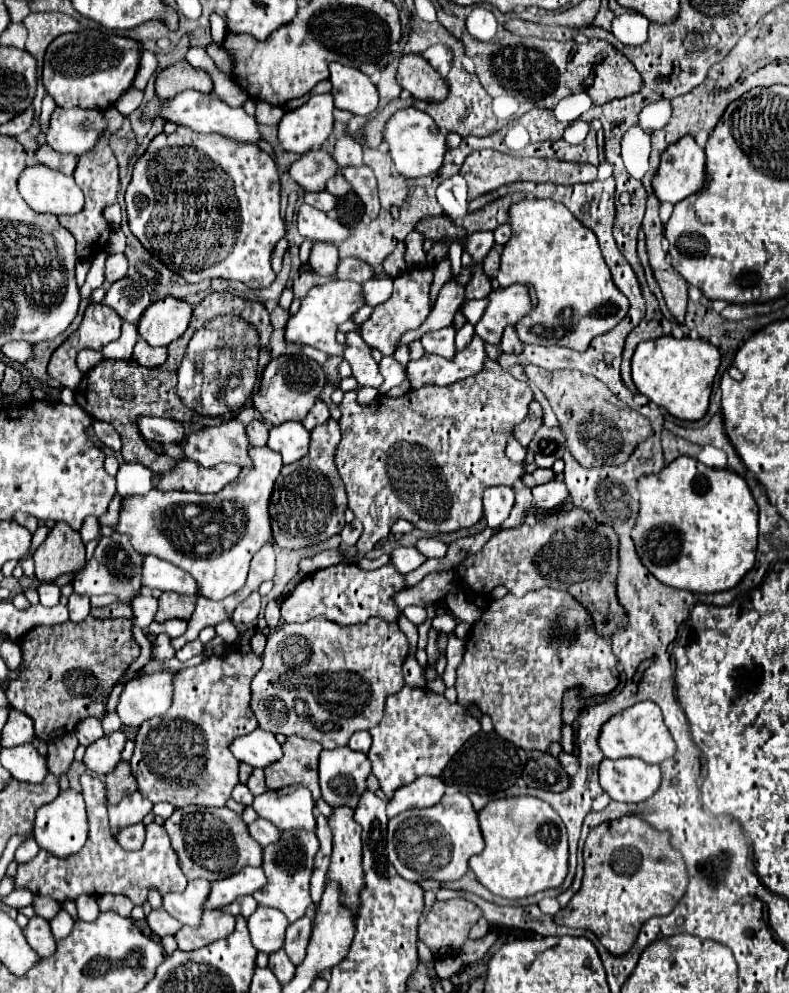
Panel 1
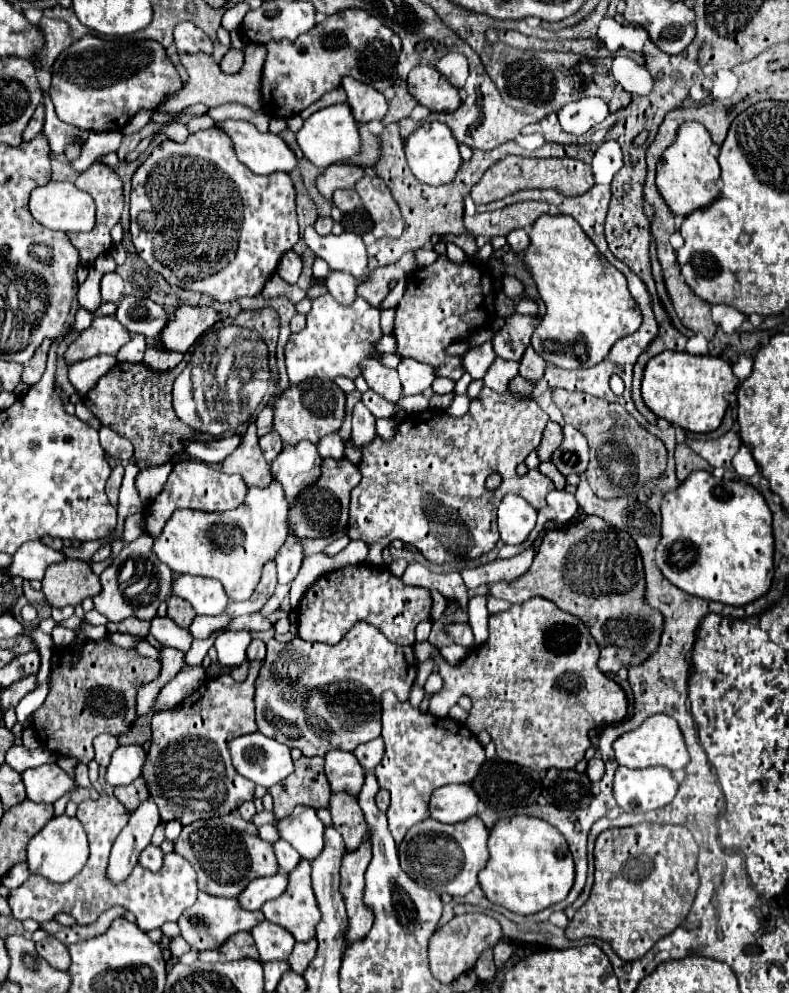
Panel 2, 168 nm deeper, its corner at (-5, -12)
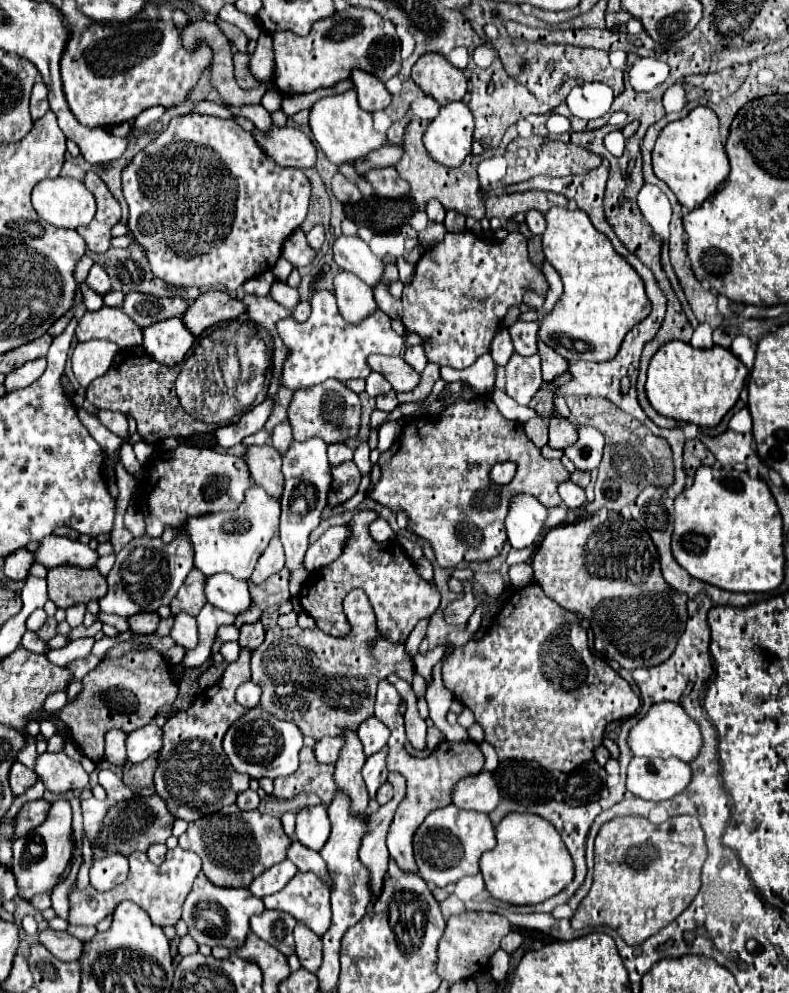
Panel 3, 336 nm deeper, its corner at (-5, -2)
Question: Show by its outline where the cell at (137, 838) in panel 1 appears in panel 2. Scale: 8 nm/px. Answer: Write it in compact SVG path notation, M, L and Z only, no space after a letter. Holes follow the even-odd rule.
M149 845L147 849L141 851L139 865L149 869L149 871L159 871L161 865L163 865L163 851L159 847L155 847L155 845Z

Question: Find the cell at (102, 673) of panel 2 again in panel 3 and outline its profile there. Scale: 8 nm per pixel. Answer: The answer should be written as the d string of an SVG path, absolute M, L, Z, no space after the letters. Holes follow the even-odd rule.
M135 651L125 659L105 659L83 677L83 693L65 705L59 719L69 727L71 737L85 757L103 761L107 729L131 733L147 723L163 707L171 707L177 697L177 683L171 679L171 663L155 651Z

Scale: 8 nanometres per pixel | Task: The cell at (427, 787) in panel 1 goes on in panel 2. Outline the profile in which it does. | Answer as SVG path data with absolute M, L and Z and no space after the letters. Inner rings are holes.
M443 785L431 793L431 819L457 823L477 813L479 797L469 785Z

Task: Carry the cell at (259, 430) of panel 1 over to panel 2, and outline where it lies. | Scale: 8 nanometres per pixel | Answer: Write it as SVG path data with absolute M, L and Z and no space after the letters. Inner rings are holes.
M271 431L271 433L263 435L263 437L259 437L259 447L261 447L263 457L267 459L267 463L271 463L277 457L277 453L283 449L283 443L281 443L279 435L275 431Z

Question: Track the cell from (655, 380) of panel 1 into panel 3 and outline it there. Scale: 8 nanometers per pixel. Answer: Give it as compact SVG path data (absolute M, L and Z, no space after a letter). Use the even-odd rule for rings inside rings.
M671 341L651 359L645 389L653 409L663 417L699 427L715 427L737 403L745 379L747 367L729 349L717 345L711 349L695 349L689 343Z

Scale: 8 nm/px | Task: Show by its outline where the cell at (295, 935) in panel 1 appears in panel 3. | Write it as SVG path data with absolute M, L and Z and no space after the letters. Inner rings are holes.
M303 923L295 925L295 953L303 965L303 969L317 973L321 965L321 939Z

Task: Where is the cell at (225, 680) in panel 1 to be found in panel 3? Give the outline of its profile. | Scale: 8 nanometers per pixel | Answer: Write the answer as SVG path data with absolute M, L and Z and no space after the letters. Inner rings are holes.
M241 649L239 659L227 665L219 685L205 689L187 711L179 711L163 727L165 737L163 749L157 755L159 769L155 773L155 789L177 819L189 823L217 813L219 809L235 803L241 791L249 789L249 777L237 773L221 749L223 735L231 723L247 713L247 709L235 701L235 689L251 679L249 657L251 651Z

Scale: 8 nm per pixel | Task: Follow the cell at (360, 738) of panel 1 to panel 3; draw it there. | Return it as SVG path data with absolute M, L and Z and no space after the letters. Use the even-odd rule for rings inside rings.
M371 717L371 719L363 721L363 725L359 725L357 735L365 747L365 755L369 757L387 745L389 729L377 717Z

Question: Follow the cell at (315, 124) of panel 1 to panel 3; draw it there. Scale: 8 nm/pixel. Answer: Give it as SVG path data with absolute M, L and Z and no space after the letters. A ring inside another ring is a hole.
M353 89L317 101L311 109L311 131L327 159L335 165L357 161L387 141L385 133L377 133L373 129L373 115L359 107L357 93Z

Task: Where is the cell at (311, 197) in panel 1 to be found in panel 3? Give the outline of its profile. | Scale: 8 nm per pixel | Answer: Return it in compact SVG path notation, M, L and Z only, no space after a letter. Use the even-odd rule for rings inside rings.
M317 225L317 227L313 227L305 237L307 237L307 243L311 245L311 249L319 253L319 251L321 251L321 245L323 245L323 241L325 241L325 229L323 229L321 225Z

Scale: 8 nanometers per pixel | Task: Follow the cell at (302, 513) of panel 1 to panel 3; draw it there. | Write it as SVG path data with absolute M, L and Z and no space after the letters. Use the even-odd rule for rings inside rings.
M353 461L333 467L333 487L329 491L329 509L351 499L361 483L361 473Z

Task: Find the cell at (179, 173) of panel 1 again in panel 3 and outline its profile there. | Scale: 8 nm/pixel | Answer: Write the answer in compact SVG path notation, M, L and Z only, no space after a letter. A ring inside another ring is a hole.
M199 113L171 119L167 129L127 163L121 181L129 205L129 231L143 245L155 277L175 287L223 285L237 291L247 279L271 271L281 257L283 241L305 221L311 197L309 179L301 169L277 167L233 119Z

